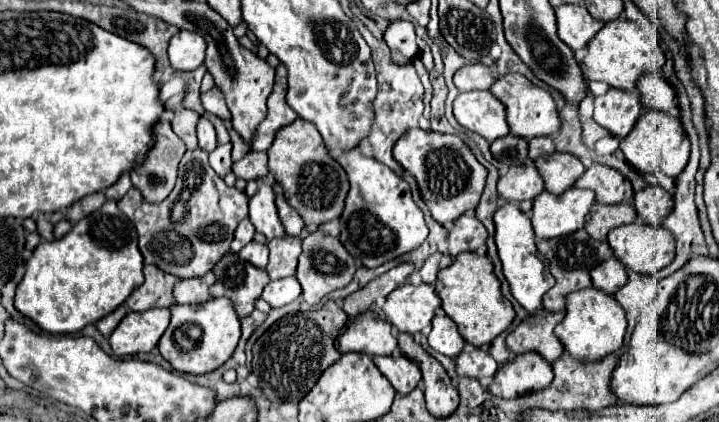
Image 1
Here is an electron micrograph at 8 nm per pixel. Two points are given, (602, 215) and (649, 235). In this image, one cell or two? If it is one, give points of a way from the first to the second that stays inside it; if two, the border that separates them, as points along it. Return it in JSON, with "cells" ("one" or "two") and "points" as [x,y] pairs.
{"cells":"two","points":[[606,240],[607,235],[614,228],[619,228],[620,226],[625,226],[626,224],[632,224],[632,222],[635,222],[637,219]]}

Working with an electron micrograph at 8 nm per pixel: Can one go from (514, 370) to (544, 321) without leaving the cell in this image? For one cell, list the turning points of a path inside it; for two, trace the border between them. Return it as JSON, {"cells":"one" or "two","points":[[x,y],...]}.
{"cells":"two","points":[[512,356],[521,356],[527,354],[528,352],[535,352],[536,354],[539,354],[544,360],[546,360],[548,364],[552,365]]}

